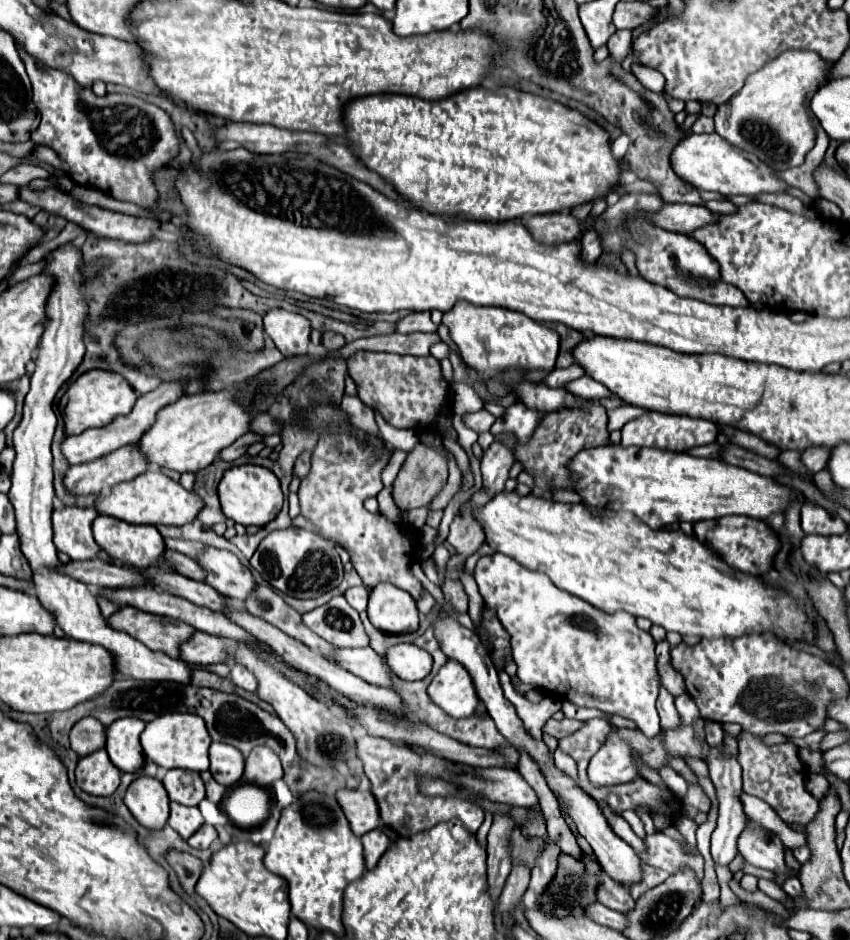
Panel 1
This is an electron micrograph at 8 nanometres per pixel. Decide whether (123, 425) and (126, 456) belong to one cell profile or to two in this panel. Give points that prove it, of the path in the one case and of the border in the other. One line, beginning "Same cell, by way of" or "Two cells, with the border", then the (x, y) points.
Two cells, with the border (70, 465), (96, 460), (96, 458), (111, 454), (122, 446), (137, 443)

